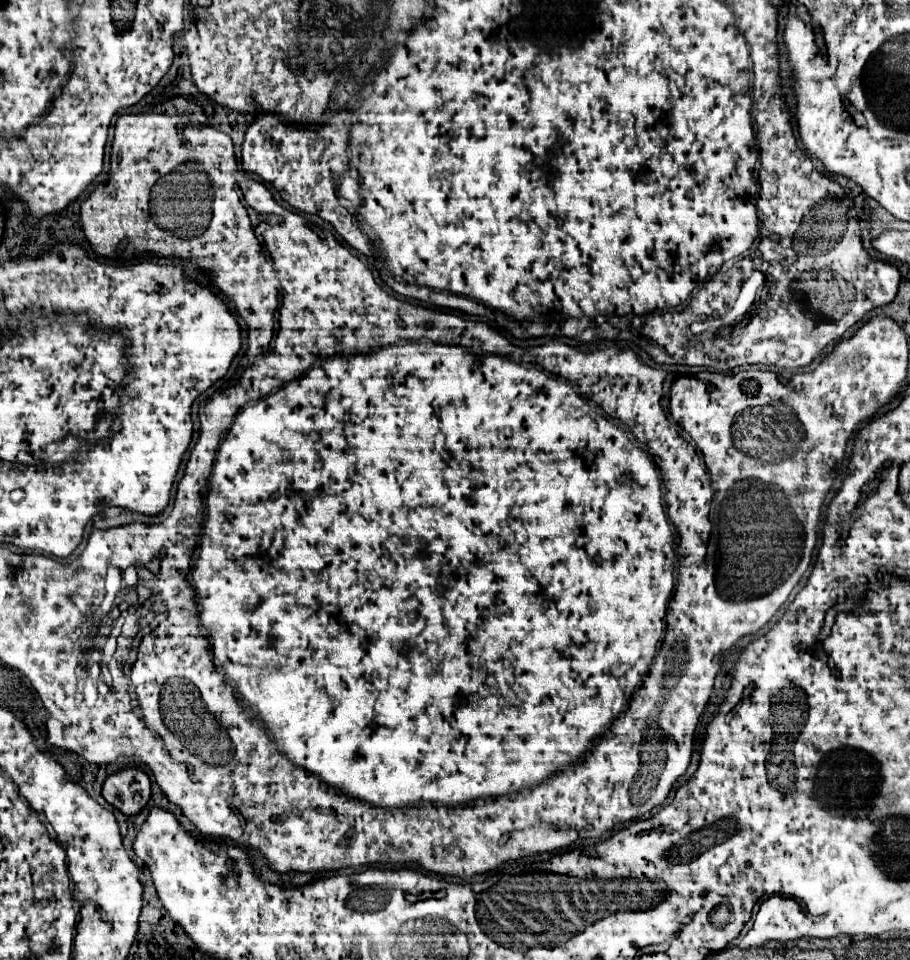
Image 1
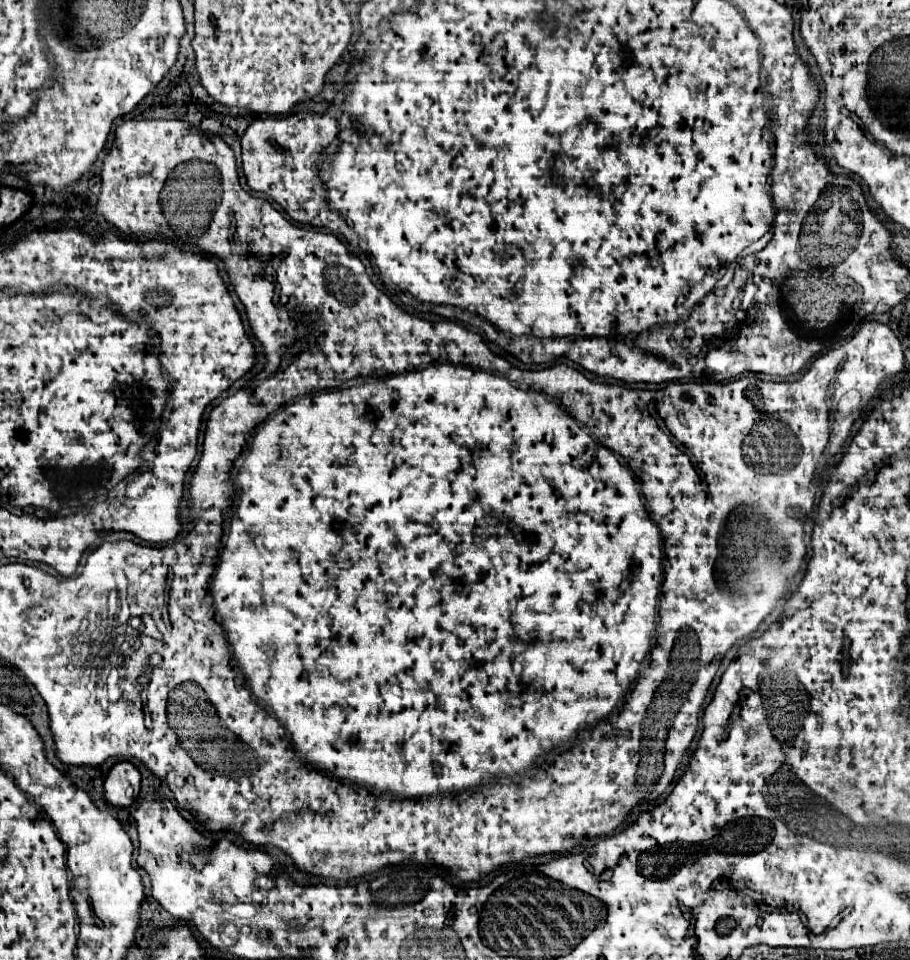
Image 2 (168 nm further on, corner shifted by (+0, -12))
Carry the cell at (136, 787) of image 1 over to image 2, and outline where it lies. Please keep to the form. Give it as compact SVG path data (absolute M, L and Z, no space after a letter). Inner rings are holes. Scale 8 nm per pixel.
M119 762L111 768L105 780L105 802L111 806L131 806L141 788L141 776L131 762Z

